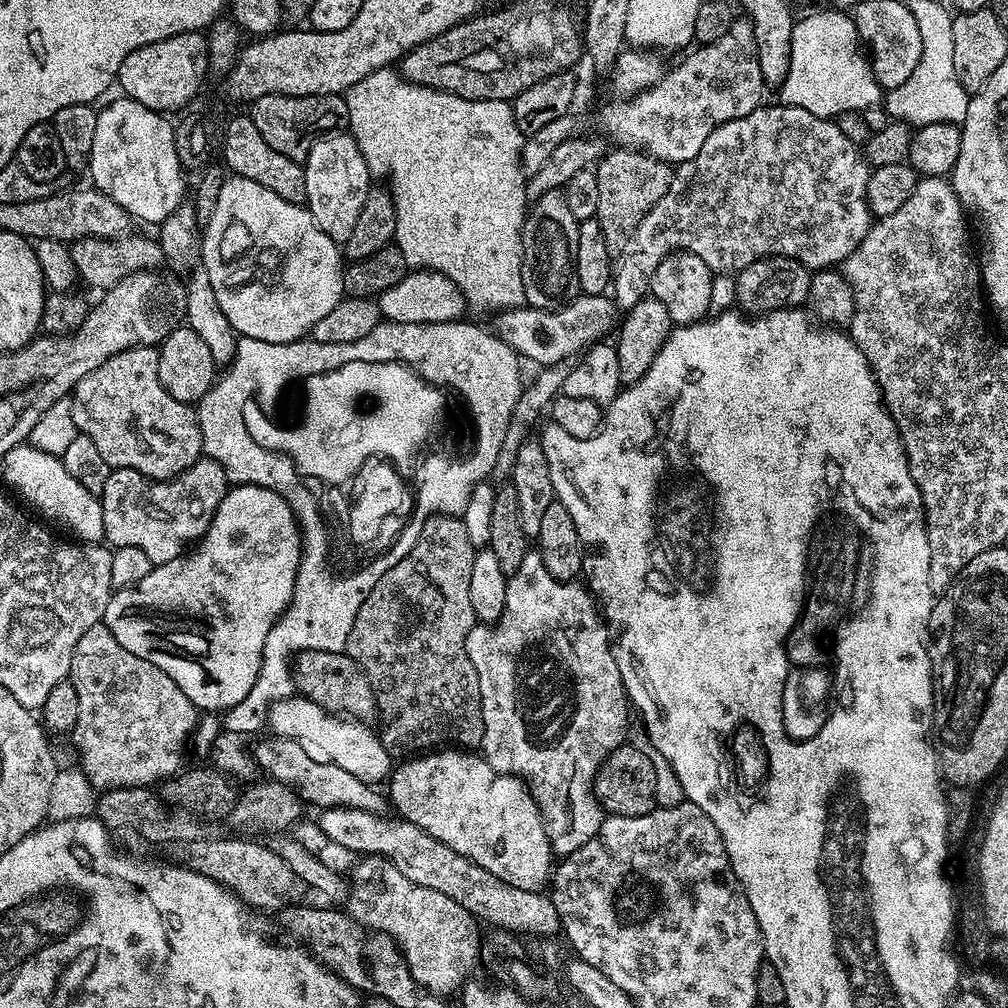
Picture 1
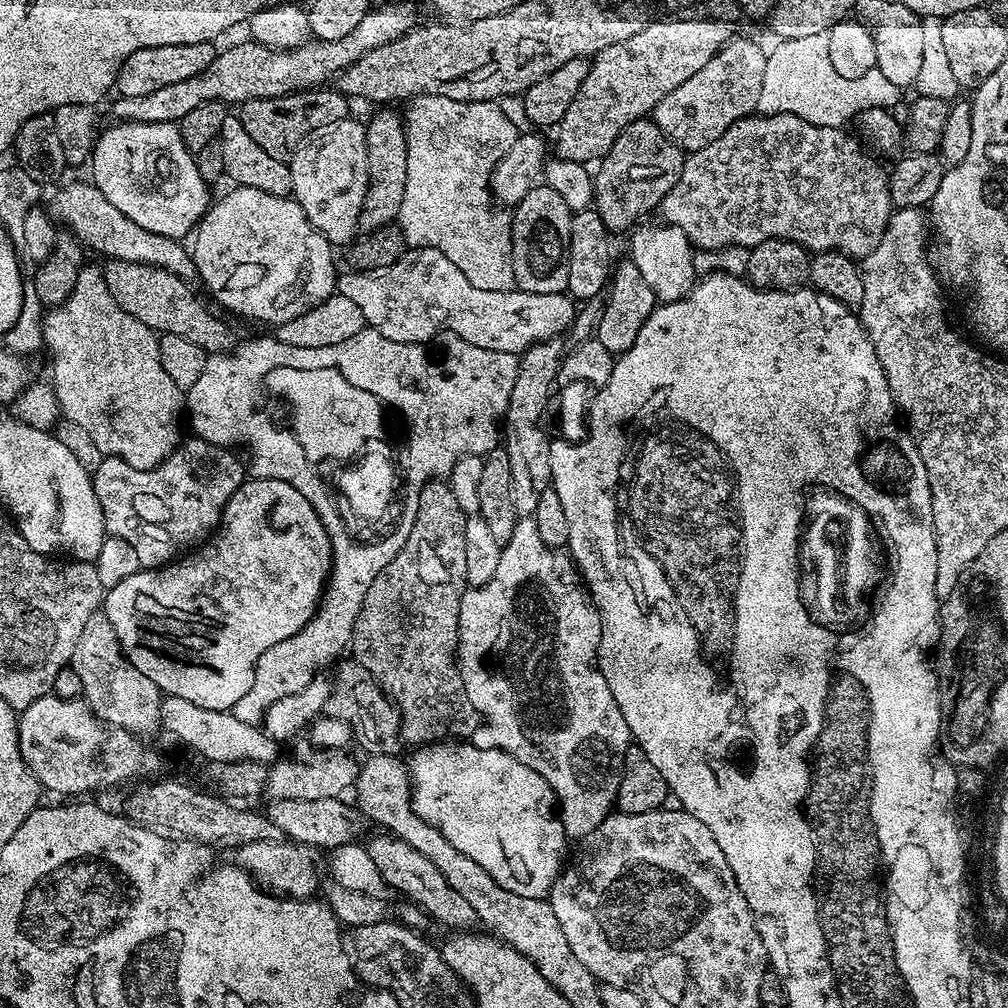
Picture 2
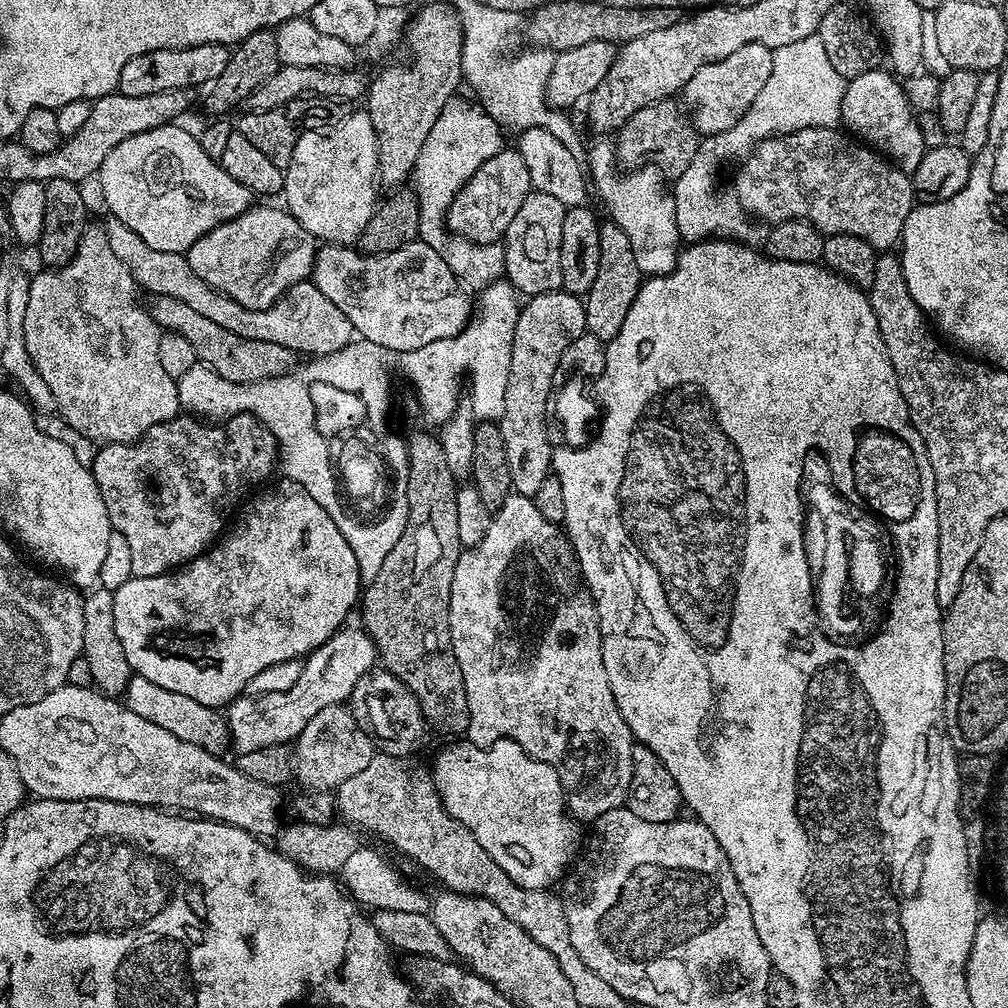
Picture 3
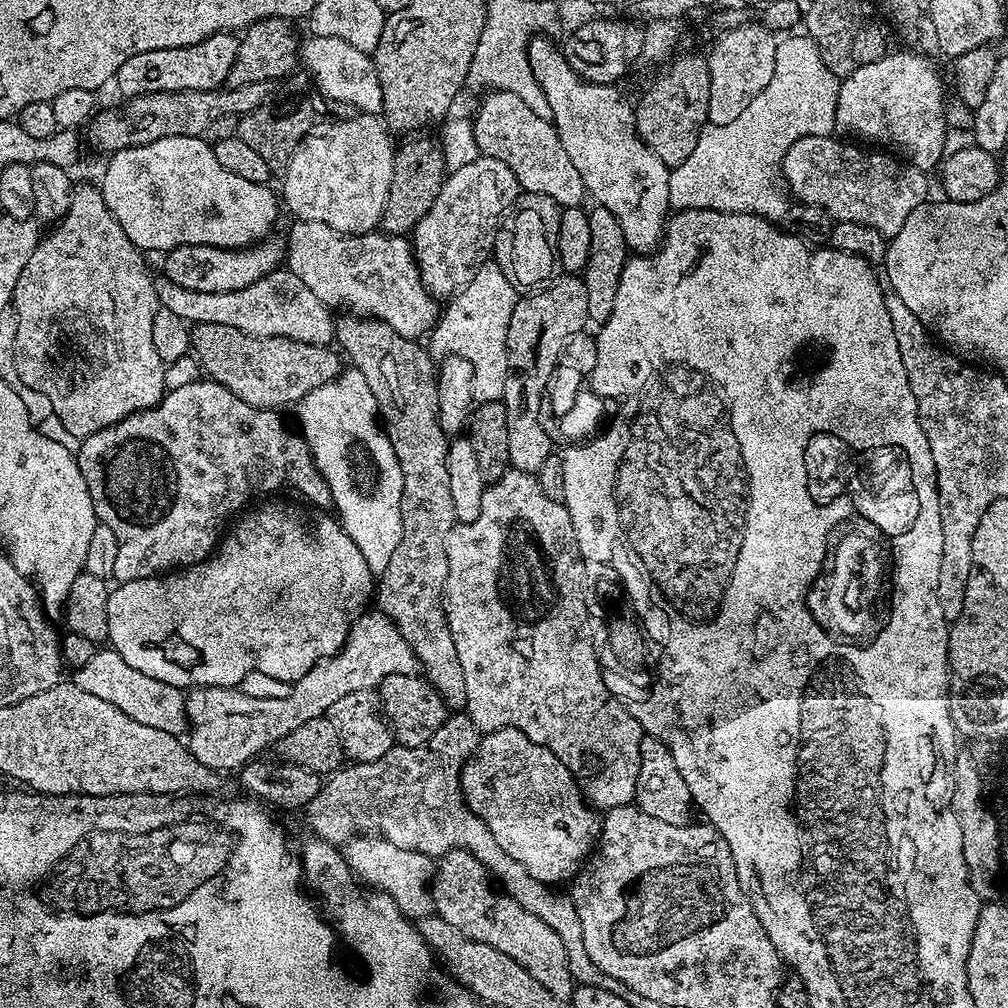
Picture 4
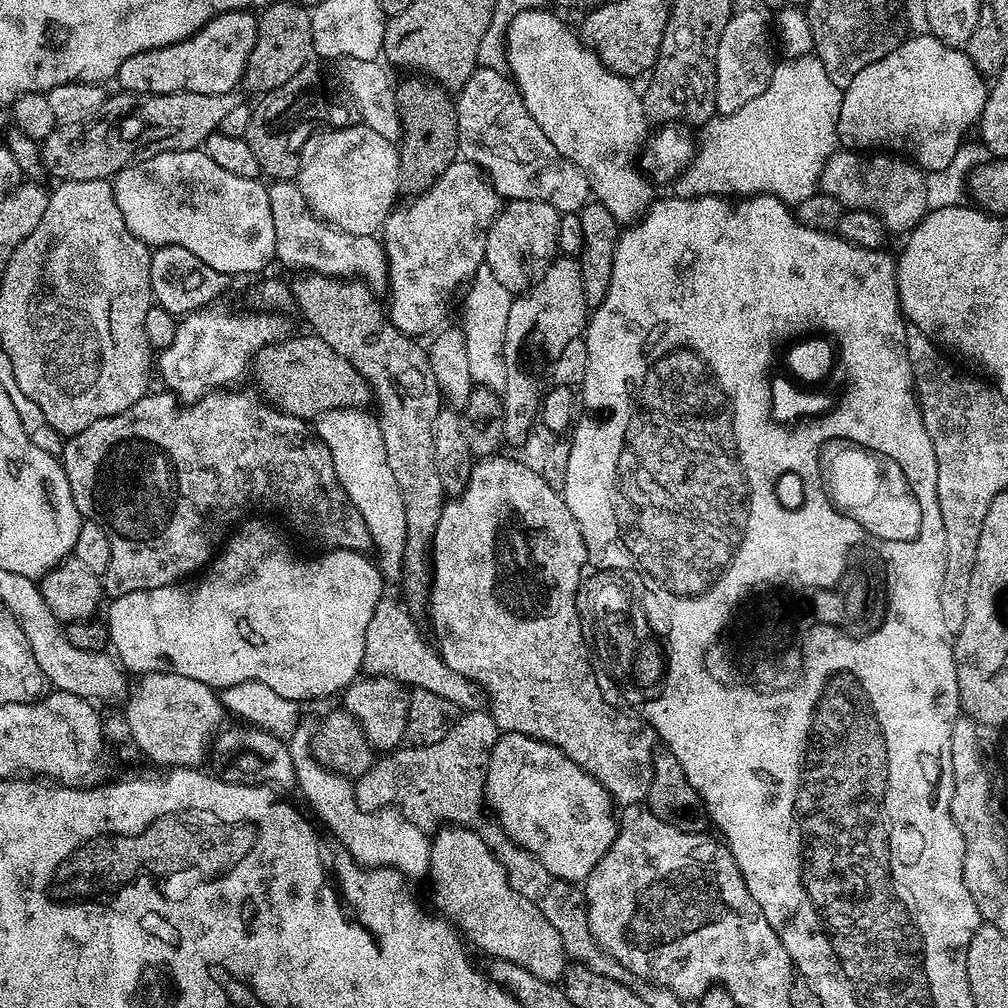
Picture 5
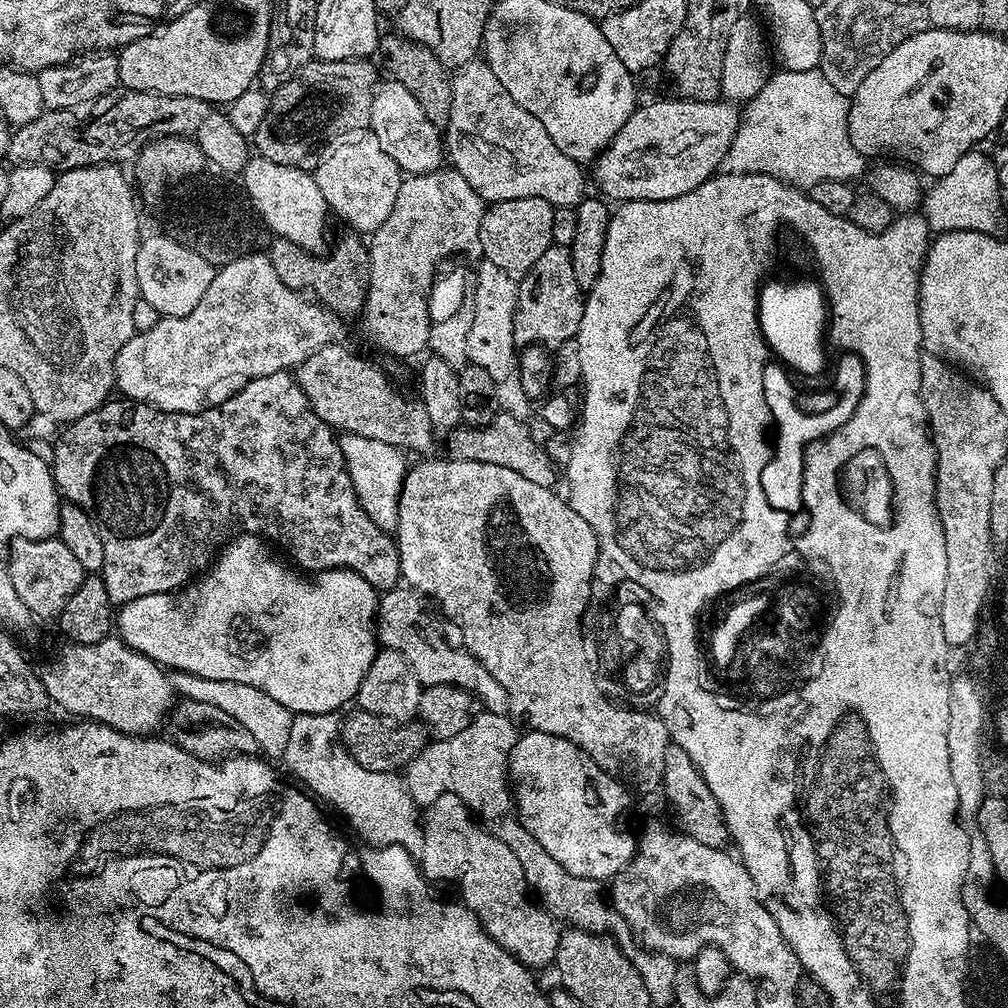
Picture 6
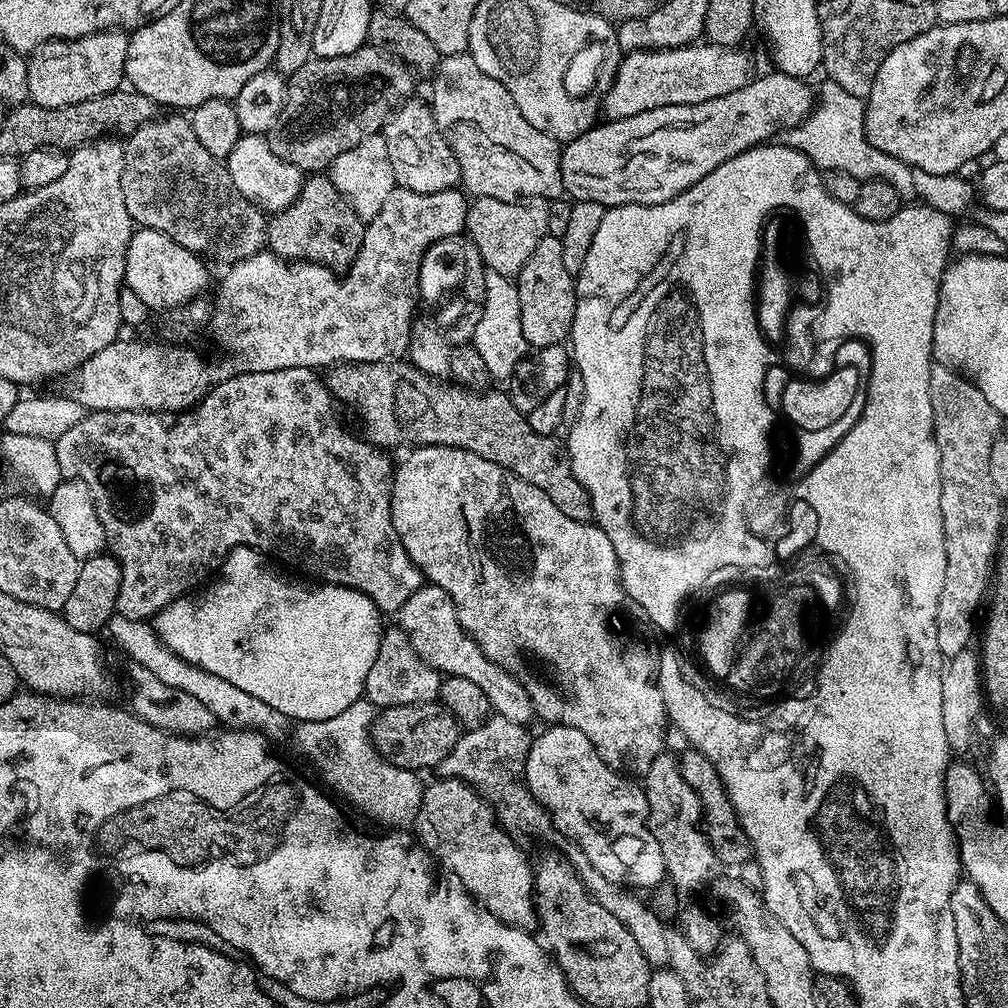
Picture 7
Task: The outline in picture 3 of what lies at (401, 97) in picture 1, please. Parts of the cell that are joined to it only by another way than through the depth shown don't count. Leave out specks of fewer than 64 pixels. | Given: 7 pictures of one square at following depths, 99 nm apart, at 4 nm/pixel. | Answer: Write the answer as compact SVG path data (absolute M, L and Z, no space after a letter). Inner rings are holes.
M453 98L442 106L438 122L434 122L430 134L426 134L426 142L422 142L422 154L418 154L418 162L412 170L410 180L414 185L420 211L419 239L434 246L434 250L442 254L446 266L450 266L454 275L469 289L483 290L504 276L503 243L473 244L471 240L465 240L449 231L446 221L448 209L456 201L456 195L460 193L462 186L466 186L466 182L476 173L478 166L482 166L482 162L490 162L494 154L501 152L506 141L500 125L479 103L471 99L460 99Z

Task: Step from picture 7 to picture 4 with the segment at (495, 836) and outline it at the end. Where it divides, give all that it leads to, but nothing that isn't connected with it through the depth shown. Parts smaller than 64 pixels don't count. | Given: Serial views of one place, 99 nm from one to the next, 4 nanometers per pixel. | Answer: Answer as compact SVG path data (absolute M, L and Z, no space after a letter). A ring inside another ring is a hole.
M456 848L439 857L436 874L432 877L432 897L436 903L435 915L446 918L446 922L462 930L466 938L474 938L494 946L494 950L502 950L502 954L514 958L518 966L538 978L546 990L553 992L560 1000L571 1001L574 981L562 938L558 938L558 934L542 922L542 918L534 918L530 910L522 910L514 898L497 887L472 854L463 848Z

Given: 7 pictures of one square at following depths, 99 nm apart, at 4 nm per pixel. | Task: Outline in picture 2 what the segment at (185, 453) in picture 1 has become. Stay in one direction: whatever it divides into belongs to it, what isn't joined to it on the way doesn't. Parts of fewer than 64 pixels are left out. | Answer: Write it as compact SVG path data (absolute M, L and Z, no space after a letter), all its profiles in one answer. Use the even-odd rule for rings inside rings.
M84 266L64 304L49 307L42 319L44 348L56 355L52 360L50 383L57 394L63 419L82 426L104 456L122 458L138 470L157 468L181 443L180 420L182 424L186 412L185 393L174 386L170 374L166 374L162 366L160 336L114 302L114 294L110 294L99 267ZM63 328L68 337L59 344L52 336L58 335Z

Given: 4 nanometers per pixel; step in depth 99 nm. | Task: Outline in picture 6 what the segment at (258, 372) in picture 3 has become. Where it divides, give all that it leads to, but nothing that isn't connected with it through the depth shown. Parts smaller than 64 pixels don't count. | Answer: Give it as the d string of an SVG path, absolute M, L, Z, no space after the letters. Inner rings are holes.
M337 342L322 346L294 369L294 378L302 386L302 394L306 394L314 414L337 433L386 442L409 453L431 453L428 451L432 448L434 429L424 405L419 399L403 396L378 365L355 356L342 345Z

